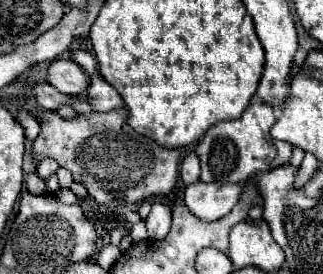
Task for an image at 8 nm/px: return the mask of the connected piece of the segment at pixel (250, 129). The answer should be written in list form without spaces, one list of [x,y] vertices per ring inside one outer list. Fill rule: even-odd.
[[[265,103],[249,105],[239,119],[221,121],[213,125],[205,137],[199,141],[195,153],[201,161],[201,181],[221,181],[221,183],[245,183],[255,173],[271,171],[275,167],[287,165],[291,159],[291,145],[285,141],[273,141],[269,129],[275,123],[273,109]]]

